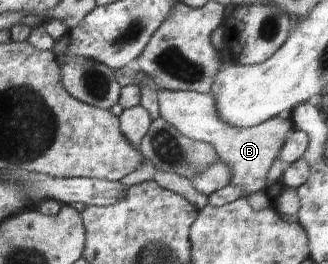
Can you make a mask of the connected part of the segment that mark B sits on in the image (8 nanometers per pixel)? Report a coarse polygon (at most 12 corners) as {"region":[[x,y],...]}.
{"region":[[162,91],[178,133],[214,148],[243,196],[267,174],[295,129],[288,114],[254,127],[221,117],[211,93]]}

